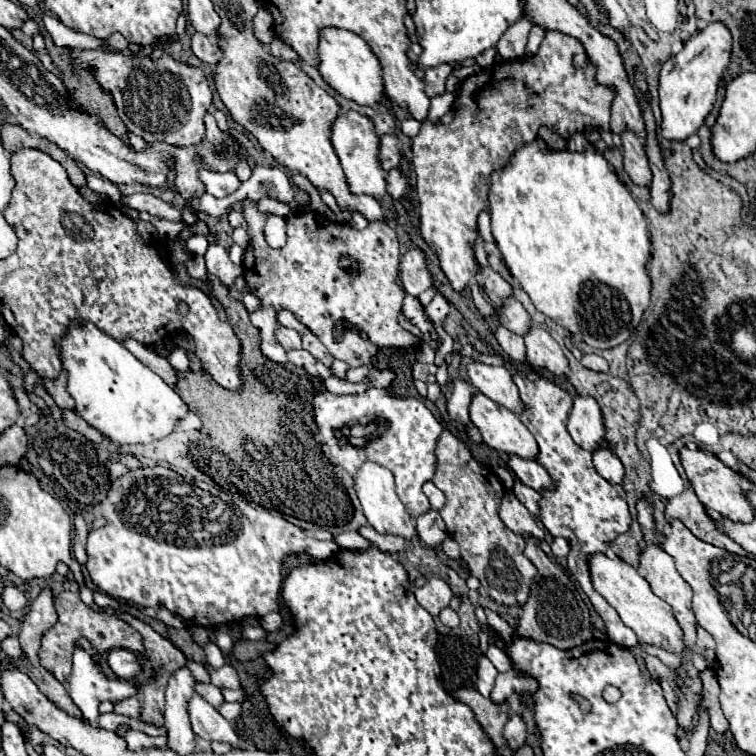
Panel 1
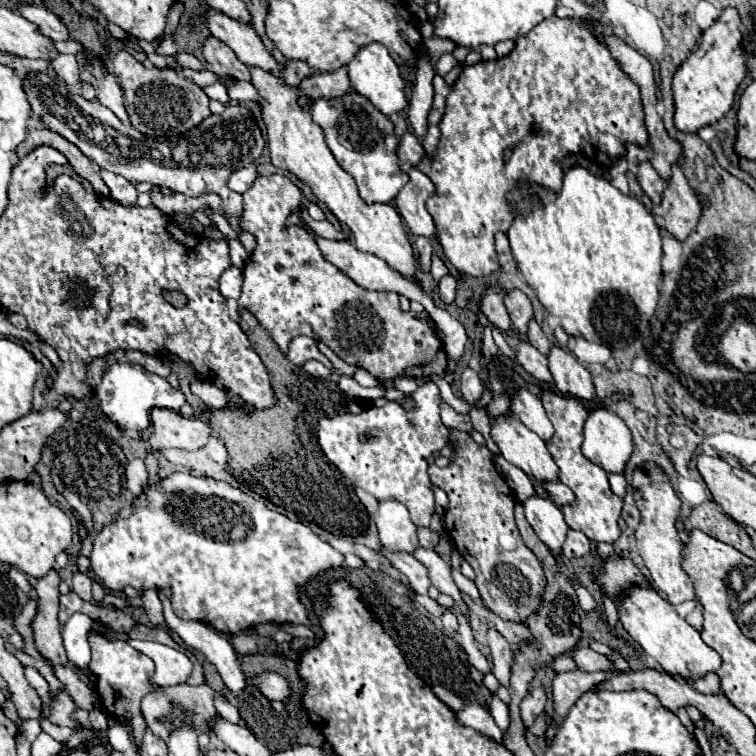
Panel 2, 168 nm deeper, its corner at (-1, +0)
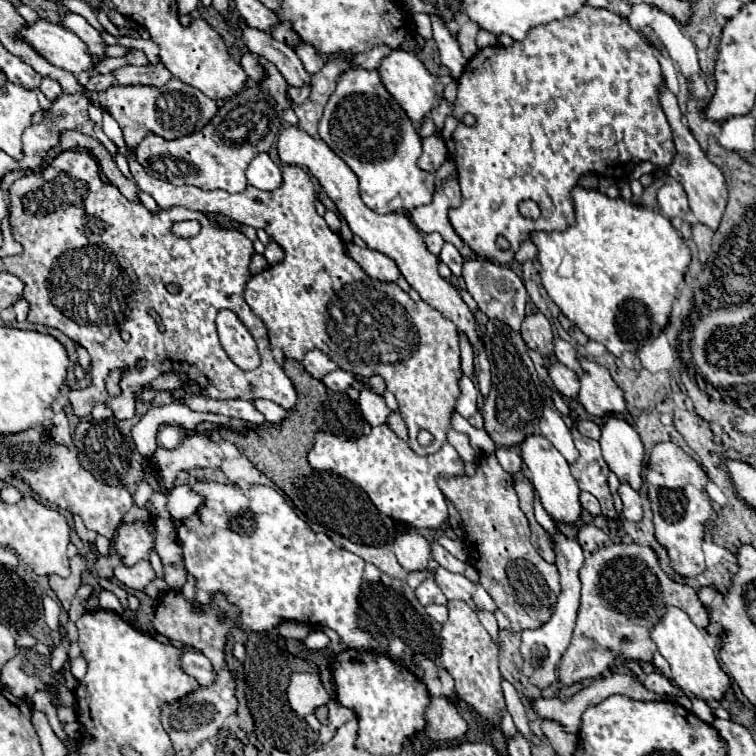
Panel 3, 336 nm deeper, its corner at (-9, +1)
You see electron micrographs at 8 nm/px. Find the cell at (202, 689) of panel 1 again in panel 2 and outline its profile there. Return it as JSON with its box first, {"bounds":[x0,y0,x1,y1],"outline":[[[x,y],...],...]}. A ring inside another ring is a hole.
{"bounds":[142,685,216,741],"outline":[[[174,685],[174,687],[160,687],[152,693],[148,693],[142,699],[142,715],[146,717],[148,727],[162,737],[164,741],[168,739],[168,733],[172,729],[172,725],[176,725],[176,721],[192,721],[192,725],[196,725],[196,729],[208,729],[208,725],[204,725],[204,717],[214,717],[216,709],[214,709],[214,689],[204,685]]]}

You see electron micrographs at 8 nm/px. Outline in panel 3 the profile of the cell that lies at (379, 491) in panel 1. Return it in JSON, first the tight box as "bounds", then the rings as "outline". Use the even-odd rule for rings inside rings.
{"bounds":[394,528,432,572],"outline":[[[408,528],[402,536],[398,536],[394,540],[394,552],[396,552],[398,564],[406,572],[426,570],[428,562],[432,558],[428,540],[416,528]]]}

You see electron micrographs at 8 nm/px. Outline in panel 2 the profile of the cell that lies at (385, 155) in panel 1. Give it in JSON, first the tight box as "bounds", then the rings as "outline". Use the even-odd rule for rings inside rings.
{"bounds":[398,131,424,171],"outline":[[[406,131],[400,137],[400,145],[398,145],[398,165],[402,171],[408,171],[412,167],[416,167],[416,163],[420,161],[424,149],[422,143],[418,141],[418,137],[410,131]]]}

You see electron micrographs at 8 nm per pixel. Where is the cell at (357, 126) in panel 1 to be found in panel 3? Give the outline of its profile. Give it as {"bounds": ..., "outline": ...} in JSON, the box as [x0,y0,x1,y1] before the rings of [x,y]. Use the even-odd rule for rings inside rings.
{"bounds":[318,68,434,214],"outline":[[[348,68],[338,76],[336,90],[330,96],[324,116],[318,126],[320,138],[330,146],[334,154],[338,154],[350,170],[358,176],[358,190],[368,208],[378,214],[390,212],[410,212],[422,204],[430,204],[434,196],[434,174],[424,172],[418,168],[418,158],[422,154],[422,138],[414,130],[410,118],[400,108],[400,104],[390,96],[384,88],[378,70],[364,70],[364,68]]]}

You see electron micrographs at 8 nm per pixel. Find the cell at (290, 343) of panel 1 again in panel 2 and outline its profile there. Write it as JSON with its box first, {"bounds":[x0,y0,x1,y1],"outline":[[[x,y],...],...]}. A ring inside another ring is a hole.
{"bounds":[288,337,328,365],"outline":[[[294,337],[294,339],[290,341],[288,359],[290,359],[294,365],[302,365],[302,363],[308,361],[308,359],[322,361],[324,365],[328,363],[328,359],[318,351],[316,341],[314,341],[312,337]]]}

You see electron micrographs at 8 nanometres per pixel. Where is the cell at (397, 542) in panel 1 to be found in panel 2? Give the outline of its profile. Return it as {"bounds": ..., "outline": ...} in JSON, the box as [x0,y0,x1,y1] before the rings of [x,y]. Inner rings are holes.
{"bounds":[412,547,462,603],"outline":[[[416,547],[412,551],[412,557],[418,559],[426,569],[428,569],[428,577],[432,581],[432,585],[440,591],[440,593],[446,593],[450,595],[456,603],[462,603],[462,597],[460,597],[460,591],[450,575],[450,565],[446,565],[438,555],[436,551],[432,549],[424,549],[424,547]]]}

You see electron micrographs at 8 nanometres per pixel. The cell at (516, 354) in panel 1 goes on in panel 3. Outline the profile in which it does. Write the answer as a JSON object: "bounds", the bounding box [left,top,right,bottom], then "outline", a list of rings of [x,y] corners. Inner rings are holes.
{"bounds":[550,362,580,398],"outline":[[[556,362],[556,364],[550,364],[550,378],[556,386],[556,390],[566,396],[566,398],[578,398],[578,392],[580,392],[580,378],[576,372],[572,372],[570,368],[566,368],[564,364]]]}

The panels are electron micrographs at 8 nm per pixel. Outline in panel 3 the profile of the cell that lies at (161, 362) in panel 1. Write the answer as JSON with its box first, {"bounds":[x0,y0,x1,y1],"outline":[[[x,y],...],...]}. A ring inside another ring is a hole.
{"bounds":[254,400,288,424],"outline":[[[254,400],[254,406],[256,406],[256,408],[266,416],[266,420],[272,422],[272,424],[280,424],[280,422],[284,422],[286,416],[288,416],[288,412],[286,412],[280,404],[270,402],[270,400]]]}

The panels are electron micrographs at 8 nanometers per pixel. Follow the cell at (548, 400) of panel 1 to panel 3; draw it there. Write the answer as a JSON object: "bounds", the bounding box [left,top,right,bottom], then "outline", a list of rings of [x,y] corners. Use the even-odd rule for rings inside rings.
{"bounds":[570,426,618,520],"outline":[[[576,426],[572,428],[572,436],[574,436],[574,444],[580,452],[580,458],[570,466],[572,468],[572,476],[578,482],[580,490],[586,490],[590,494],[594,494],[600,500],[602,506],[602,514],[610,520],[614,520],[618,516],[614,502],[612,502],[612,492],[608,488],[608,464],[602,458],[600,452],[600,444],[592,438],[582,436]]]}

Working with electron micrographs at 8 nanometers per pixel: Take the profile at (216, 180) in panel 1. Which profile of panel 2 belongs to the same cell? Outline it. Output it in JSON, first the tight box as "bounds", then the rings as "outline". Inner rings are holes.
{"bounds":[226,165,256,193],"outline":[[[246,165],[244,169],[234,171],[234,173],[228,177],[226,185],[228,185],[232,191],[236,191],[236,193],[244,193],[244,191],[254,183],[254,179],[256,179],[256,167],[254,167],[254,165]]]}

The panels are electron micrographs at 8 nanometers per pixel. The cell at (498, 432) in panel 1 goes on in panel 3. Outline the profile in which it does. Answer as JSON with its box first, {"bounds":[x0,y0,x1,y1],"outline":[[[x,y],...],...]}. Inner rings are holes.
{"bounds":[520,434,582,524],"outline":[[[540,434],[528,436],[528,440],[524,440],[520,444],[522,448],[522,460],[530,472],[530,482],[534,484],[534,490],[540,496],[542,508],[556,520],[562,524],[574,524],[580,520],[582,514],[582,506],[580,506],[580,488],[576,484],[576,480],[570,474],[570,466],[564,460],[564,456]]]}

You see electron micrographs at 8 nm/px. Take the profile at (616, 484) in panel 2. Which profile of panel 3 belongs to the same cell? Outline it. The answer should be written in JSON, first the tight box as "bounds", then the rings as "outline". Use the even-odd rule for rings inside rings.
{"bounds":[618,484,644,522],"outline":[[[620,484],[618,494],[622,498],[622,518],[626,518],[630,522],[640,522],[644,516],[640,494],[636,490],[632,490],[630,484]]]}

